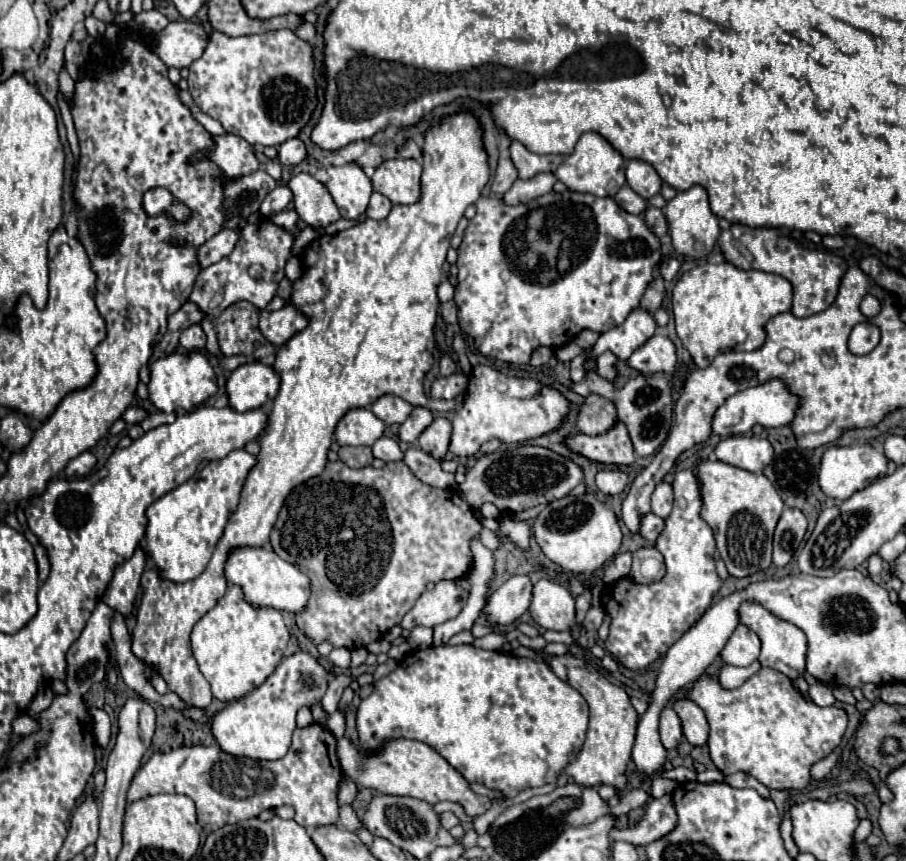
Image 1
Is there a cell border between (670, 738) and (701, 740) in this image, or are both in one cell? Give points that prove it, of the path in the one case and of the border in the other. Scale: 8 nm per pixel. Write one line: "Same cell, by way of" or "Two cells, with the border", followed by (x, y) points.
Two cells, with the border (671, 704), (672, 707), (675, 709), (675, 712), (677, 712), (679, 718), (681, 719), (684, 737)

